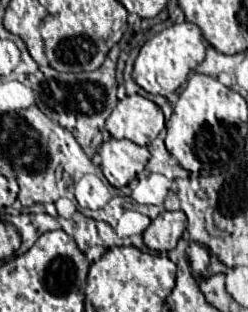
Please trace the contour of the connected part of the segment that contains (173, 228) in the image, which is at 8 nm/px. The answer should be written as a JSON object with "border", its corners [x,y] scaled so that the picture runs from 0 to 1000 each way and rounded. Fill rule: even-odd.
{"border":[[[734,676],[645,683],[581,740],[581,779],[613,804],[685,804],[750,734],[750,689]]]}

